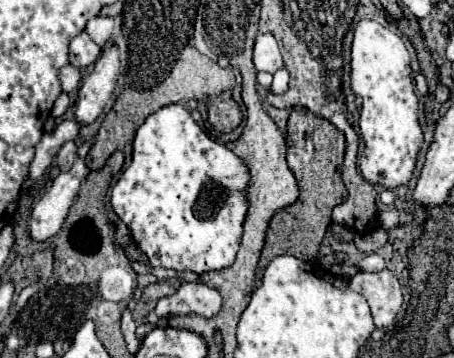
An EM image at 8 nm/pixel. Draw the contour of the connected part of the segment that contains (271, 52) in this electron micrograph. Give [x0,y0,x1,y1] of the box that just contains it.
[253,34,283,74]

